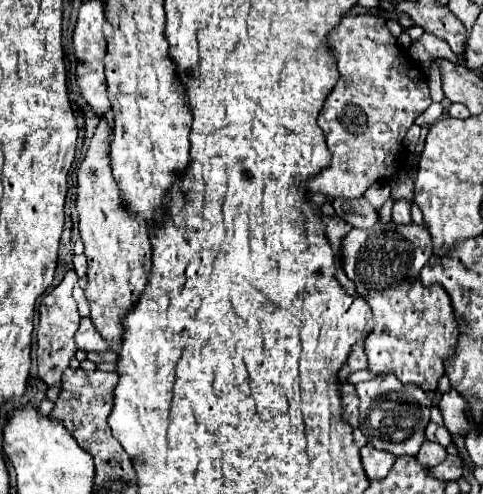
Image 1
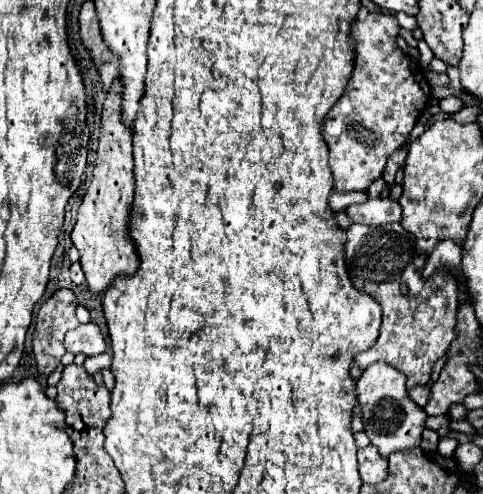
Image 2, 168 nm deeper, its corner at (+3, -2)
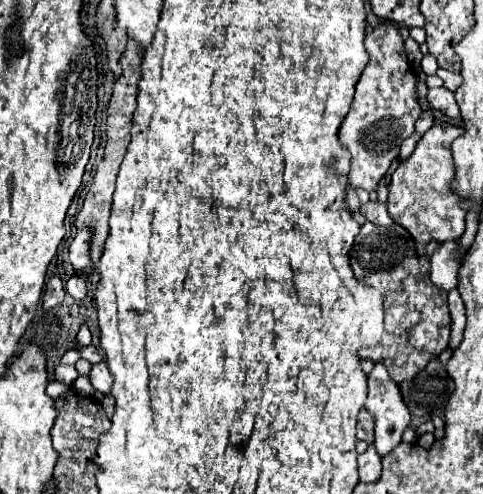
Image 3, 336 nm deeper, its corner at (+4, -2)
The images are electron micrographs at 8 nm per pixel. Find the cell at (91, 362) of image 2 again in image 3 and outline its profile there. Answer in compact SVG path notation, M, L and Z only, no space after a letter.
M99 362L99 364L93 366L93 370L89 374L89 380L95 386L95 390L99 390L101 394L109 394L111 384L113 384L113 376L111 376L111 372L109 372L105 362Z

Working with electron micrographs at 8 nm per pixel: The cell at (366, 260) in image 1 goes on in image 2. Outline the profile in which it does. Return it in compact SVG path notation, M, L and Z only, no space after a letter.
M352 224L346 230L346 268L356 290L372 296L382 306L382 326L376 344L356 356L356 364L366 370L370 364L384 360L404 372L408 388L426 386L436 360L440 360L456 338L458 288L452 278L422 280L420 272L426 254L416 248L416 238L402 224L364 226Z

